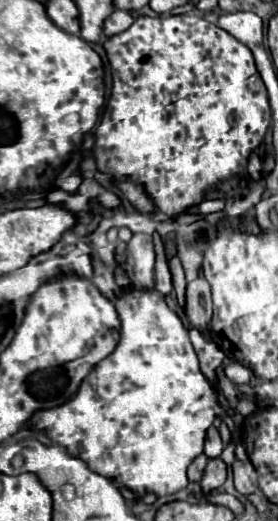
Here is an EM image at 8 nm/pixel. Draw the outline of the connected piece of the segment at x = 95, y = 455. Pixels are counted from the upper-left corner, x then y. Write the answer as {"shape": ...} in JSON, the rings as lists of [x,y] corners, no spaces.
{"shape":[[[155,289],[125,291],[117,297],[115,307],[121,319],[117,349],[93,367],[71,401],[33,413],[31,425],[33,429],[45,431],[53,443],[65,447],[69,455],[83,459],[91,471],[113,483],[125,485],[137,495],[147,491],[155,495],[171,495],[187,487],[187,467],[199,453],[203,453],[205,433],[215,417],[222,418],[233,436],[238,431],[233,419],[218,403],[211,383],[201,373],[189,333],[179,315],[167,305],[165,297]]]}

